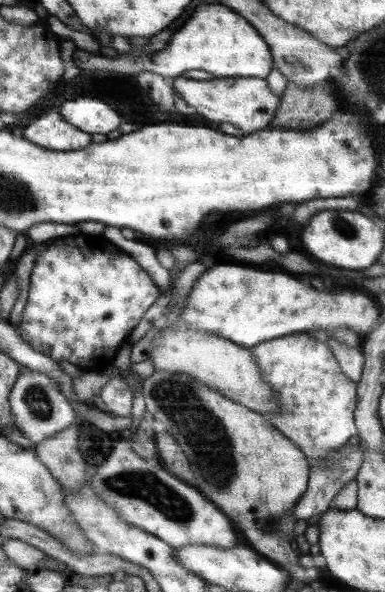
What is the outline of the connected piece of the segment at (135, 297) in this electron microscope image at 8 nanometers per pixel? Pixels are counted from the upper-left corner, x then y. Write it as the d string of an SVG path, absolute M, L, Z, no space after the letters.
M80 234L68 235L40 244L30 244L27 250L34 252L34 267L30 275L27 303L22 312L18 332L24 342L36 352L54 361L66 361L83 372L102 372L112 365L118 348L124 344L130 330L136 328L138 320L158 298L158 288L150 276L124 252L110 254L110 241L98 236L98 244L78 240Z

